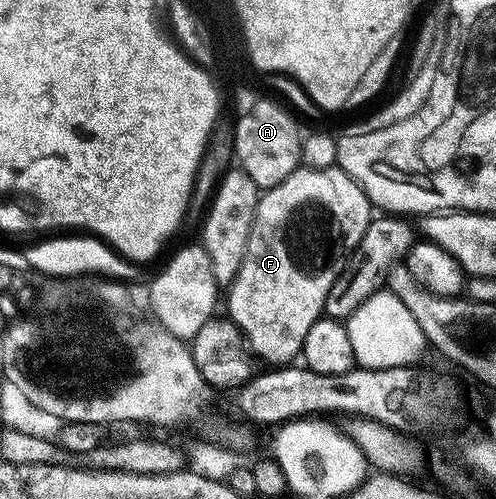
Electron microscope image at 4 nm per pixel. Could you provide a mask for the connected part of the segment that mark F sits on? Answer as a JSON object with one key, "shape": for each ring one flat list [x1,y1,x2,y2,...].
{"shape":[[332,166,326,170,298,168,295,172,291,172,291,176,287,176,287,180,283,180,277,186,268,187,258,197,251,236,247,240,247,252,243,256,243,264,235,276,233,285,228,287,227,290,227,294,229,294,229,311,227,311,227,314,244,333,250,349,259,358,261,356,265,361,269,362,267,364,289,364,296,359,293,357,298,357,301,354,307,332,311,332,311,324,315,324,318,318,325,314,327,292,331,292,333,285,346,273,349,259,352,258,357,245,363,240,363,232,367,232,371,221,369,210,371,211,371,203,368,196,365,195,365,190,351,175,343,172,337,166]]}

